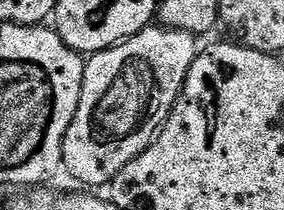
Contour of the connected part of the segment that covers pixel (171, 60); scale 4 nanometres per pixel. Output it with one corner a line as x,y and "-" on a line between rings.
150,26
142,30
139,34
135,34
131,39
124,40
121,44
116,44
114,48
108,48
102,52
94,52
88,57
85,65
85,73
83,74
83,90
79,98
79,110
75,110
75,118
71,122
71,126
67,130
67,134
63,138
63,154
61,162
64,171
70,172
75,179
78,180
78,185
89,186
85,184
105,184
112,185
113,179
119,174
119,170
123,170
123,166
127,166
127,162
131,162
135,158
139,158
139,154
143,154
143,150
147,150
153,145
162,128
165,127
167,118
171,114
171,110
177,105
177,100
181,97
181,91
185,85
187,74
191,70
191,66
195,62
199,51
197,45
198,37
191,32
183,32
174,28
166,28
164,26

